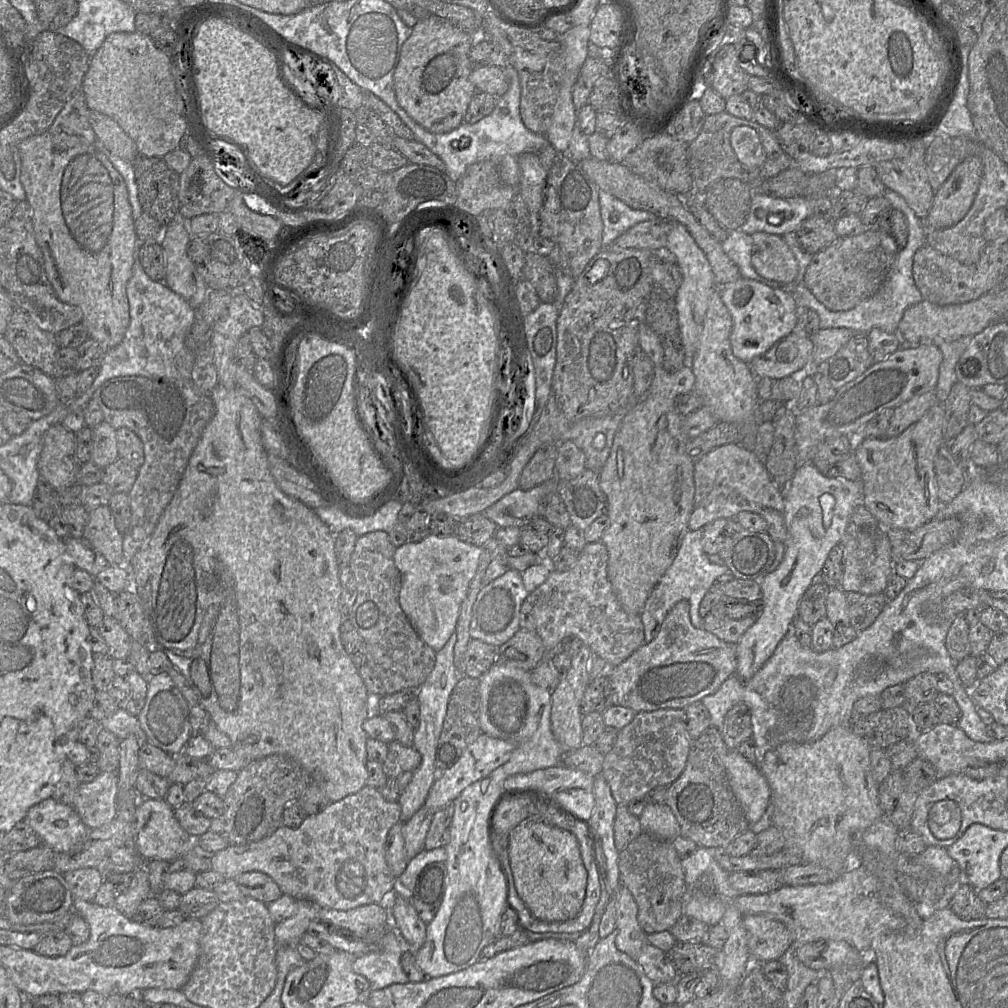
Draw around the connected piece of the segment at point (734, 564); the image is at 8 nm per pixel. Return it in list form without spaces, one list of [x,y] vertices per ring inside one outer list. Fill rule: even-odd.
[[[727,519],[718,555],[735,579],[755,580],[766,575],[775,559],[775,546],[767,532],[745,530],[735,519]]]

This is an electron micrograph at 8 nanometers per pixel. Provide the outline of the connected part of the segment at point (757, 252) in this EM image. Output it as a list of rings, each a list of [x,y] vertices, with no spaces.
[[[755,232],[752,239],[751,264],[758,275],[782,284],[796,278],[798,262],[782,236]]]

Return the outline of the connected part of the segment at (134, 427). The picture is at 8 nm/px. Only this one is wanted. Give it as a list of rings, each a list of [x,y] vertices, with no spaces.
[[[116,377],[104,382],[92,399],[99,404],[104,421],[115,430],[123,427],[132,430],[144,447],[144,462],[128,493],[131,521],[122,541],[124,565],[128,565],[150,538],[171,501],[203,430],[214,416],[215,407],[209,394],[200,392],[192,379]]]

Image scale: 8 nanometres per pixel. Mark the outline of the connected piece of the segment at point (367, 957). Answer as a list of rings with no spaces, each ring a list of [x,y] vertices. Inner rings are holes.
[[[390,928],[378,939],[375,946],[372,946],[372,949],[368,953],[356,957],[352,965],[353,971],[367,979],[370,991],[381,990],[392,984],[406,984],[409,980],[400,962],[401,956],[405,950],[406,945],[397,931]]]

